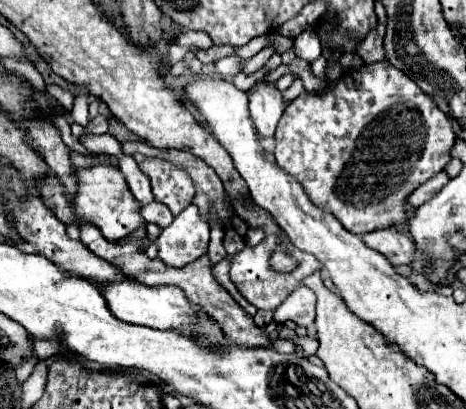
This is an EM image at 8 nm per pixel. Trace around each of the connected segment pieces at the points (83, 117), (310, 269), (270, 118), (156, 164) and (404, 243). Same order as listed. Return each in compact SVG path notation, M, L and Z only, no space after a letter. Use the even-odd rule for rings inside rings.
M76 85L76 89L78 89L78 95L74 97L74 107L72 107L71 111L71 120L86 127L88 121L90 121L88 111L88 93L86 93L84 85Z
M280 231L280 235L266 235L260 245L256 247L244 247L242 251L234 253L232 259L230 259L230 279L232 283L238 287L238 291L244 295L244 299L248 299L256 309L276 309L284 299L286 295L302 283L302 279L306 279L308 275L312 275L314 271L322 271L324 265L310 253L304 253L300 249L296 249L292 245L292 241ZM282 245L282 249L286 251L286 255L294 257L296 259L296 269L290 271L290 273L280 273L276 269L270 267L270 255L274 253L274 249Z
M256 85L248 91L250 99L250 115L256 125L256 131L262 137L274 137L276 125L286 109L286 99L276 89L276 85Z
M146 157L140 169L150 177L154 199L168 205L174 215L186 207L186 203L192 201L194 185L190 183L190 177L170 163L162 163L162 159Z
M382 229L382 231L366 233L362 241L368 247L376 249L378 253L386 255L394 265L412 265L414 255L416 255L414 241L396 229Z

